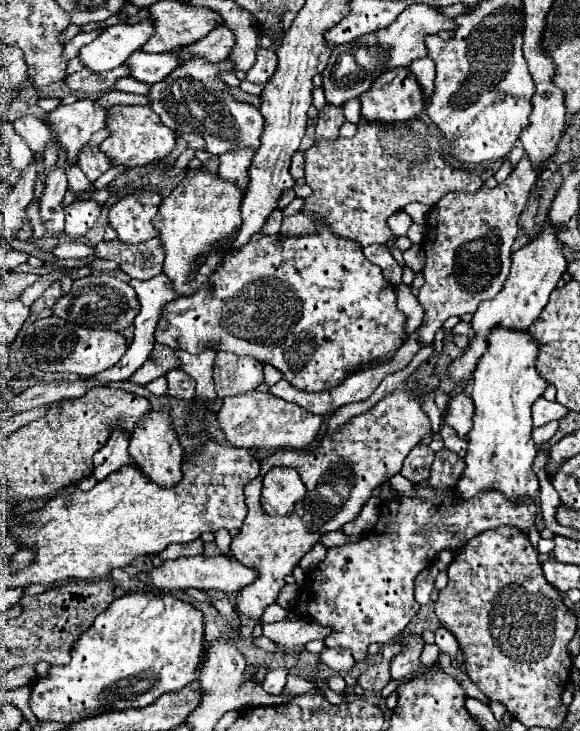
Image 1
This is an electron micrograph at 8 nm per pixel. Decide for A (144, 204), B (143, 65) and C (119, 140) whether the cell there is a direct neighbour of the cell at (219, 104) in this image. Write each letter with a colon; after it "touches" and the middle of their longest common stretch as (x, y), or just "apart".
A: apart
B: touches (167, 75)
C: touches (161, 119)

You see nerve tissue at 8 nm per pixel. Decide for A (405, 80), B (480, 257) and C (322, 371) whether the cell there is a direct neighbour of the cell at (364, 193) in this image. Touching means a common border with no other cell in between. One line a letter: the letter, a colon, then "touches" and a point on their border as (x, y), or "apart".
A: touches (385, 122)
B: touches (457, 191)
C: touches (334, 231)

